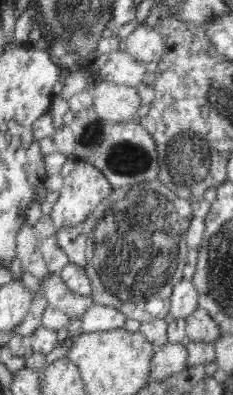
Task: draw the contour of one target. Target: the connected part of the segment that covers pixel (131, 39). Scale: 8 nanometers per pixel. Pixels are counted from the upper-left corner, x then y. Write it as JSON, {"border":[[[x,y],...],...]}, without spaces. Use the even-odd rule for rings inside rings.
{"border":[[[146,24],[139,25],[134,32],[122,42],[122,48],[136,59],[148,62],[157,62],[164,50],[164,39],[159,30]]]}

